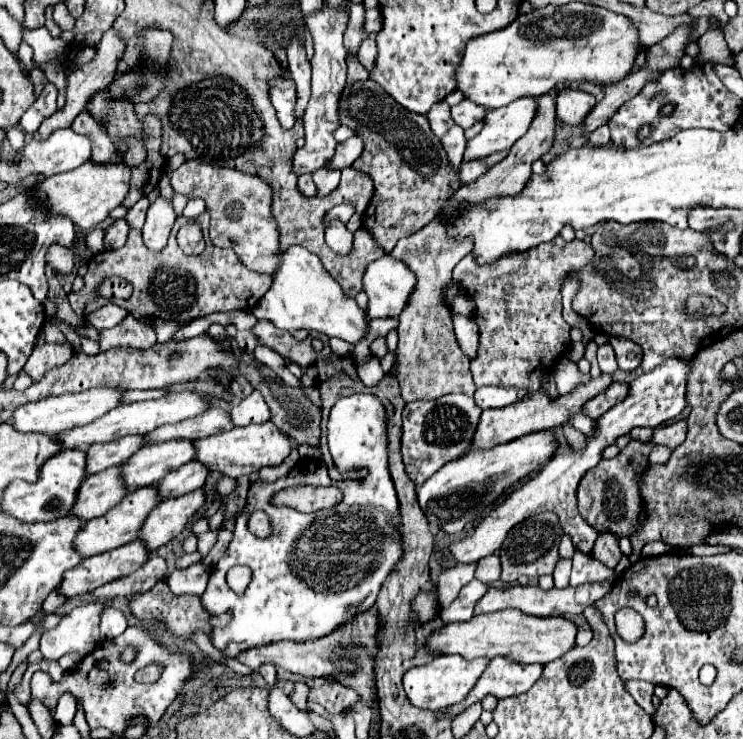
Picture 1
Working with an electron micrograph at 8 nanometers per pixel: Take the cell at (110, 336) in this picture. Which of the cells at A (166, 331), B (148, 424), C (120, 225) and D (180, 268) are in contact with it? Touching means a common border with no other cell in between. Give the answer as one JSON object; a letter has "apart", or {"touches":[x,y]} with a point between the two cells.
{"A":{"touches":[154,330]},"B":"apart","C":"apart","D":{"touches":[137,319]}}

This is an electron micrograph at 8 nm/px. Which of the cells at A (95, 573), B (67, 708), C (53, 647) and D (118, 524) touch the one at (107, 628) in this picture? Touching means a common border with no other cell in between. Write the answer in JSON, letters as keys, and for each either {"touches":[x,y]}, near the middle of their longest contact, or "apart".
{"A":"apart","B":"apart","C":{"touches":[99,622]},"D":"apart"}

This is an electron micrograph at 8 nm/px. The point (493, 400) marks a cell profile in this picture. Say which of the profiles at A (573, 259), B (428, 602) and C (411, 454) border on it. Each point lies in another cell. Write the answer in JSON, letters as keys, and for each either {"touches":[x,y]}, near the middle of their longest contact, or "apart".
{"A":{"touches":[507,386]},"B":"apart","C":{"touches":[476,403]}}

